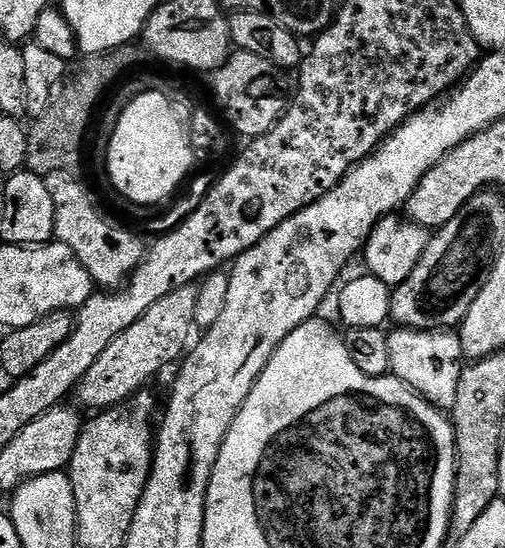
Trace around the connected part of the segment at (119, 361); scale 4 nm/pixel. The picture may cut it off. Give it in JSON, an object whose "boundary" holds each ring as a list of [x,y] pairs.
{"boundary":[[[184,285],[179,287],[179,291],[171,291],[171,295],[163,295],[159,303],[152,305],[136,323],[131,323],[131,327],[127,327],[127,331],[123,331],[123,335],[114,339],[107,351],[95,359],[91,371],[87,371],[87,375],[78,383],[76,404],[82,410],[93,409],[89,411],[118,408],[130,397],[142,392],[148,386],[145,384],[156,373],[163,372],[172,361],[180,362],[190,344],[189,332],[195,329],[196,298],[197,285]]]}

